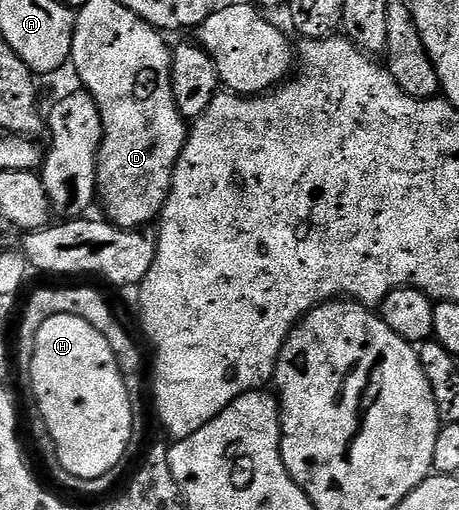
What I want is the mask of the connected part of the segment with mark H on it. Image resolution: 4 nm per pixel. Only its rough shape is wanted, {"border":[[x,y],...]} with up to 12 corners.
{"border":[[50,317],[30,374],[66,473],[111,476],[134,416],[114,349]]}

